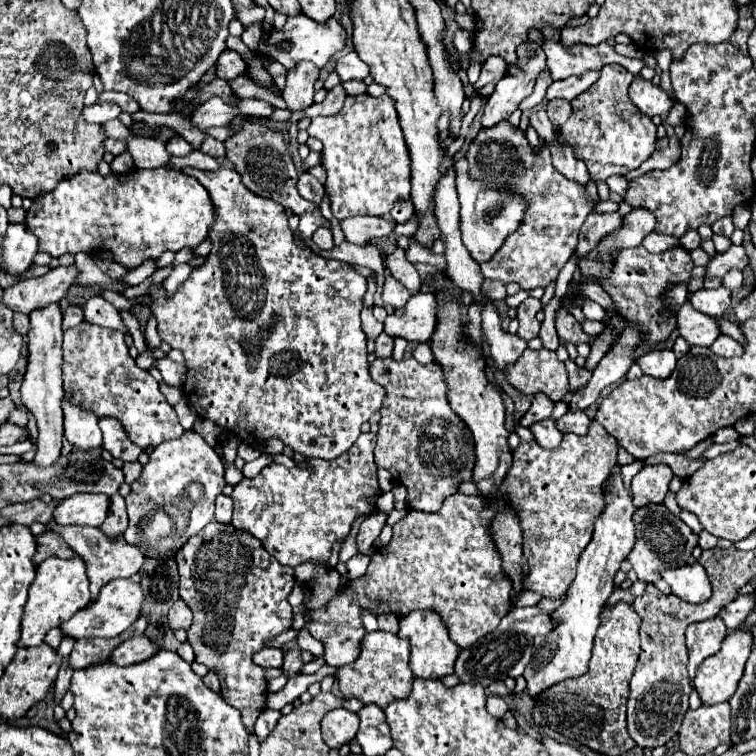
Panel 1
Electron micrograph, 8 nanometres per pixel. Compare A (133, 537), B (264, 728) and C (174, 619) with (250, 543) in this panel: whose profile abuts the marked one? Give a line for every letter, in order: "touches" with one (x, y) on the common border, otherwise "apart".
A: touches (192, 536)
B: touches (257, 718)
C: touches (190, 609)

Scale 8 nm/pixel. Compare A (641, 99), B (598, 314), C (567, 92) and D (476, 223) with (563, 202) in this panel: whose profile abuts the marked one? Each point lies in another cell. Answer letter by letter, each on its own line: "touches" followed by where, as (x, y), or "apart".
A: apart
B: apart
C: apart
D: touches (497, 189)

